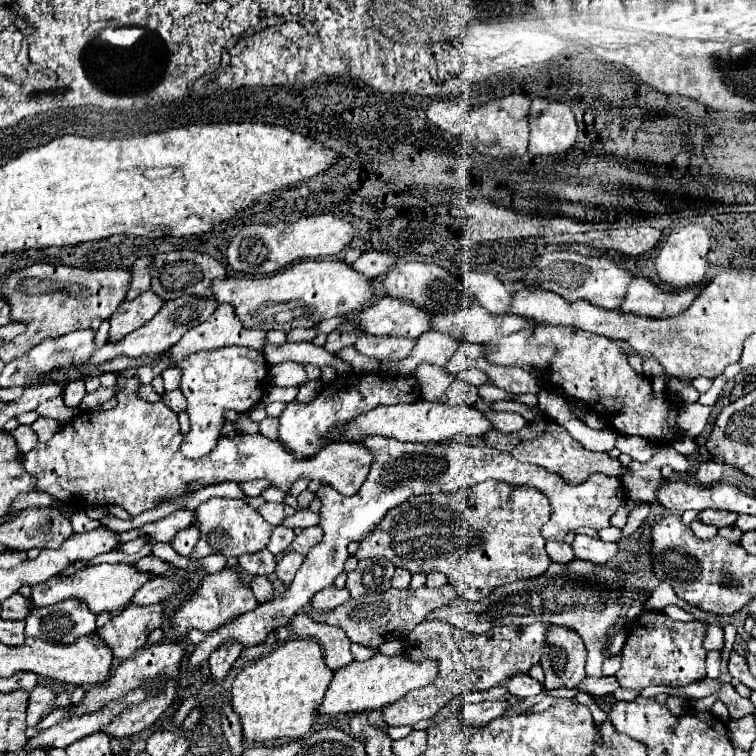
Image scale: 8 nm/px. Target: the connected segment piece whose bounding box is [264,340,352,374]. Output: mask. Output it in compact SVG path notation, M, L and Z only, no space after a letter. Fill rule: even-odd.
M268 340L264 342L264 356L270 365L276 365L286 361L298 362L298 364L314 364L314 366L334 366L338 374L352 372L352 366L348 362L342 362L340 358L332 356L324 348L314 346L312 342L286 342L282 346L272 346Z

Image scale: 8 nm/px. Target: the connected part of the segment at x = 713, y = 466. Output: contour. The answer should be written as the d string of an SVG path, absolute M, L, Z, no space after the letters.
M702 462L698 472L696 472L696 480L704 486L710 486L710 484L716 484L720 478L722 478L722 470L724 466L718 464L718 462Z

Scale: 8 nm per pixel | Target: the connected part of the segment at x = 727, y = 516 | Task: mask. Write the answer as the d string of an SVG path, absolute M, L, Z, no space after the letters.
M702 510L698 514L698 518L706 524L714 524L716 528L722 528L722 526L728 526L728 524L734 524L738 514L736 512L728 512L728 510Z

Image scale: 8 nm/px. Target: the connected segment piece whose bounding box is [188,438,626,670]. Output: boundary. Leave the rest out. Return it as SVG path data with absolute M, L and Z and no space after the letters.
M366 438L364 444L374 452L374 464L370 468L370 474L364 486L350 498L344 498L342 494L338 494L338 490L332 490L330 486L324 486L316 492L316 496L322 500L320 526L324 530L324 540L306 554L306 560L302 568L296 572L296 578L290 584L290 588L282 592L280 596L258 604L256 610L238 616L232 624L214 630L204 642L196 644L194 654L188 658L188 670L200 668L202 660L210 658L210 654L226 640L234 638L248 648L248 646L264 642L266 636L278 626L288 626L292 616L298 610L302 610L318 590L332 586L334 578L344 570L344 562L350 558L348 544L354 540L362 540L366 534L370 534L382 522L388 510L406 502L410 496L434 494L434 492L456 492L460 488L470 488L488 478L502 480L512 486L532 486L536 490L542 490L552 506L550 520L548 524L542 526L542 534L546 540L562 540L568 532L582 526L590 526L594 530L606 528L610 526L610 516L616 512L616 508L626 502L626 494L624 494L624 486L620 478L594 474L584 484L570 486L558 474L552 474L536 464L528 464L528 462L520 464L510 452L499 451L489 446L470 446L466 442L464 444L404 444L390 438Z

